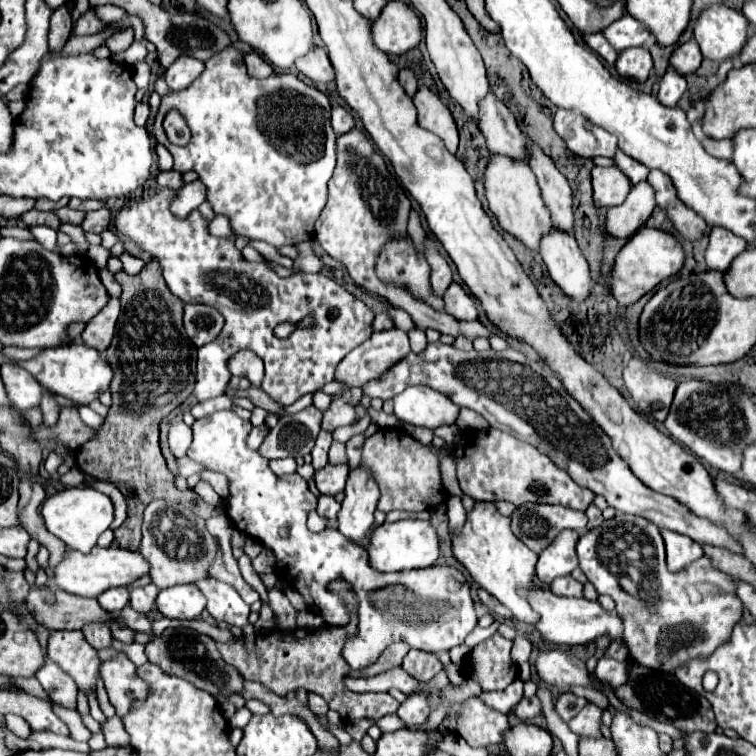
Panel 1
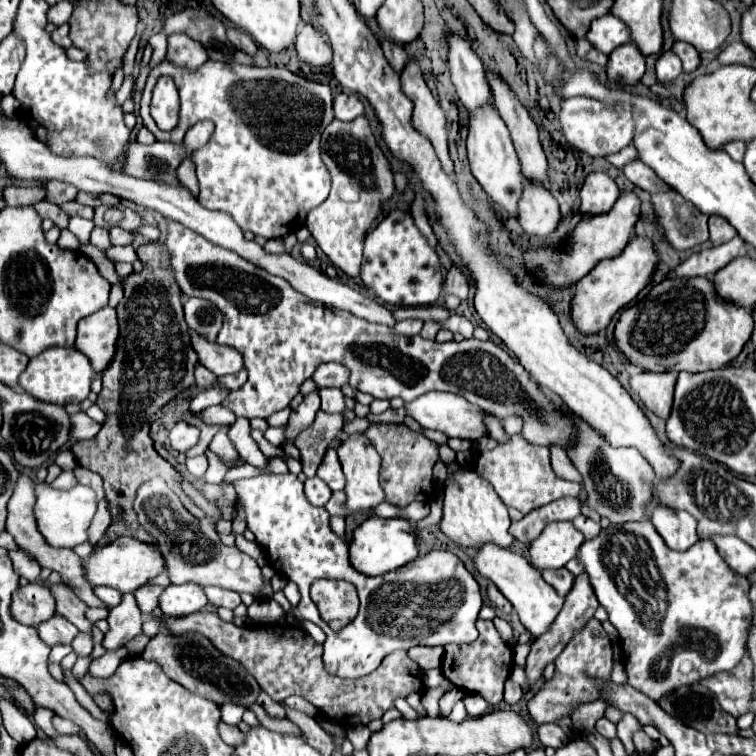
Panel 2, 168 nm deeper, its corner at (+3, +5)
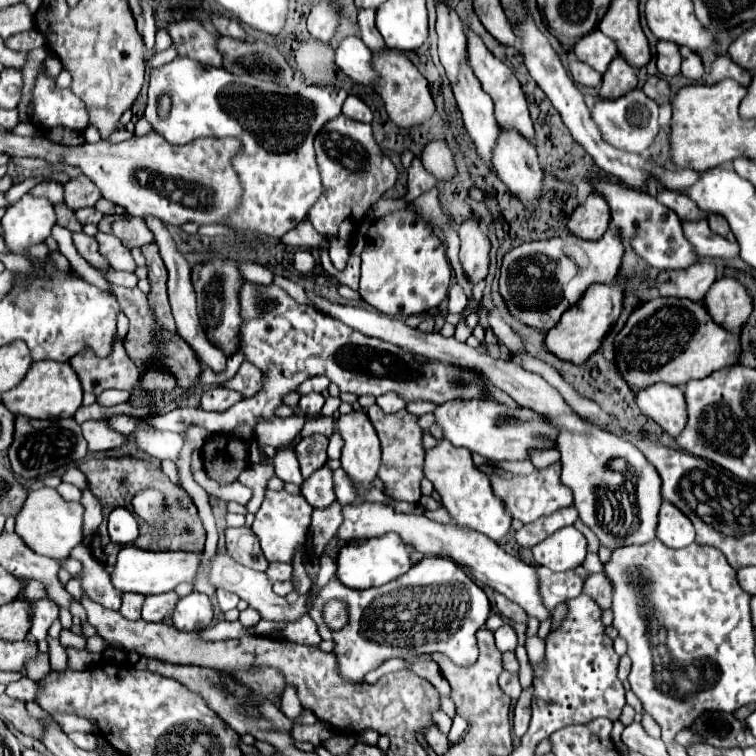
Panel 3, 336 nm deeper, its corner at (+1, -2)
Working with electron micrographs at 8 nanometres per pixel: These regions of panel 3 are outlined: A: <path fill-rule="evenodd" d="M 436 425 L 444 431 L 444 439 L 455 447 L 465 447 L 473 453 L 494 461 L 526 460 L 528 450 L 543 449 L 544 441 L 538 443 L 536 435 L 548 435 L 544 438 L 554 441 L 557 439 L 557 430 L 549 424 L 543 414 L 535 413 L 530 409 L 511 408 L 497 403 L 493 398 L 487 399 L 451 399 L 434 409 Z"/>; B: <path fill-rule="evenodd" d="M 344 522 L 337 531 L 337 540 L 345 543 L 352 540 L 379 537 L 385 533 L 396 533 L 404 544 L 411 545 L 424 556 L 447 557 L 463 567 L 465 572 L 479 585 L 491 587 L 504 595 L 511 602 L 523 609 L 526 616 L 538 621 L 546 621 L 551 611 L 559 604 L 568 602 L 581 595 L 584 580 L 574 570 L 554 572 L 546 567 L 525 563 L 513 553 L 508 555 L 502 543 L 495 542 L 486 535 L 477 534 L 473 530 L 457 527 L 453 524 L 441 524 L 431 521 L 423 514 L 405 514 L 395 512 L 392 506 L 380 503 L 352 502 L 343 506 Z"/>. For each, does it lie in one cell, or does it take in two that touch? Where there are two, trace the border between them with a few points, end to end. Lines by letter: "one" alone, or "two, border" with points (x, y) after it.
A: one
B: two, border (537, 567), (536, 573), (541, 599), (550, 611)

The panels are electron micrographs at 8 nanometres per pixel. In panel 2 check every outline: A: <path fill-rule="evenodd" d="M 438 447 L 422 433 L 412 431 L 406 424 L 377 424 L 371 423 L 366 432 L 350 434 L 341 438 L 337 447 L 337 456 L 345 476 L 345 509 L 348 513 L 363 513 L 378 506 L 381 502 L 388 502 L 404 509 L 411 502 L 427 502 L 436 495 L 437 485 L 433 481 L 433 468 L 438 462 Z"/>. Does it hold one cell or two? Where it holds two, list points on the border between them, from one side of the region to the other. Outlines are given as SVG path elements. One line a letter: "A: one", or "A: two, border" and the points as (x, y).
A: two, border (364, 433), (380, 457), (378, 482), (383, 490), (385, 501)

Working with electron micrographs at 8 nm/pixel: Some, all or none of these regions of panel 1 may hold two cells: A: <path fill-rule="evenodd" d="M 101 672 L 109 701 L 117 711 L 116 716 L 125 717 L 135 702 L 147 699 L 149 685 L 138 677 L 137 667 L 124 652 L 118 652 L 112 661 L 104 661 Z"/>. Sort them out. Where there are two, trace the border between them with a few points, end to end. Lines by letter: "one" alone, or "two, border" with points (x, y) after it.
A: one

